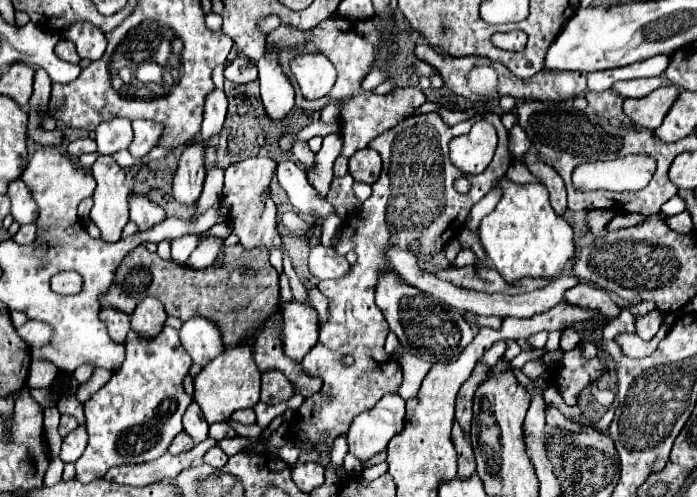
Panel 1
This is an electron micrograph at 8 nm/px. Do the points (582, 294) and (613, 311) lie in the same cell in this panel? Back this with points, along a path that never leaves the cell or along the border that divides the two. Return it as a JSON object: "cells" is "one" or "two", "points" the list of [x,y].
{"cells":"one","points":[[597,299]]}

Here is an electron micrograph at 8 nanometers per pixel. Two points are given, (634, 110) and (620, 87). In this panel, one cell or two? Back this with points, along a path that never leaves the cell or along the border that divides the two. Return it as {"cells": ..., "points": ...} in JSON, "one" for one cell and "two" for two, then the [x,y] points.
{"cells":"two","points":[[624,98],[645,97],[645,95],[649,95],[649,93],[652,93],[653,91],[655,91],[655,89],[662,87]]}

